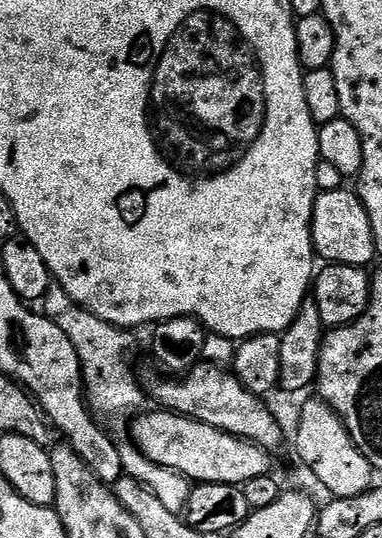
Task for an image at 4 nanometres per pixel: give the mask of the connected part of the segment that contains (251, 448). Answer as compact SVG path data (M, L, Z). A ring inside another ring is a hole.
M155 409L137 414L132 425L134 445L152 463L176 471L197 483L234 483L243 485L253 477L273 474L273 456L264 448L248 439L214 429L187 415L176 415L172 411Z

